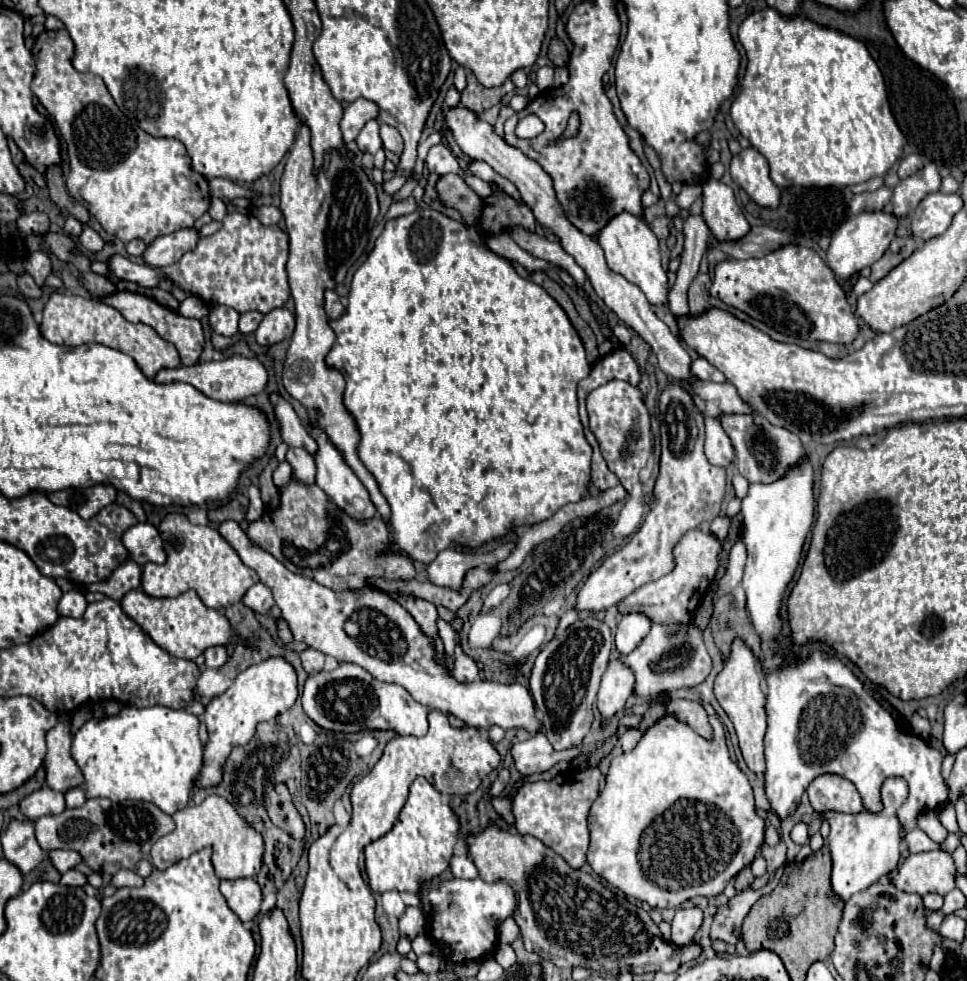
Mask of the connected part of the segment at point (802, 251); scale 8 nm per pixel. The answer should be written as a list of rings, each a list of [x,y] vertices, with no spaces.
[[[786,244],[762,258],[722,260],[714,266],[710,294],[794,338],[850,344],[858,334],[858,318],[844,290],[834,280],[826,262],[806,246]]]

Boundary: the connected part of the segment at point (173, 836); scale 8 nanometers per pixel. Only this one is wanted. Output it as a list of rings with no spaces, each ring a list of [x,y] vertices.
[[[208,796],[198,806],[186,806],[174,814],[176,828],[162,836],[154,846],[150,860],[158,870],[166,870],[170,864],[188,858],[196,850],[202,850],[204,846],[212,846],[214,856],[214,868],[216,876],[220,880],[232,880],[232,878],[248,878],[256,876],[262,868],[262,856],[264,856],[264,840],[254,826],[250,826],[244,816],[238,814],[238,810],[222,796]]]

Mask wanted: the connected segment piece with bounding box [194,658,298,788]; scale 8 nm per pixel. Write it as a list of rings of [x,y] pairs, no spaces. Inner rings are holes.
[[[268,658],[240,672],[224,694],[212,698],[206,704],[204,722],[208,724],[208,742],[204,746],[204,764],[194,780],[194,786],[196,788],[218,786],[222,782],[222,766],[230,756],[232,748],[248,744],[254,738],[256,726],[260,722],[274,720],[276,714],[288,710],[296,702],[296,698],[298,698],[296,672],[284,658]]]

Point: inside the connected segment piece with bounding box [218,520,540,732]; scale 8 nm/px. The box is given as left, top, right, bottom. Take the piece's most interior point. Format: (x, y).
(386, 641)

